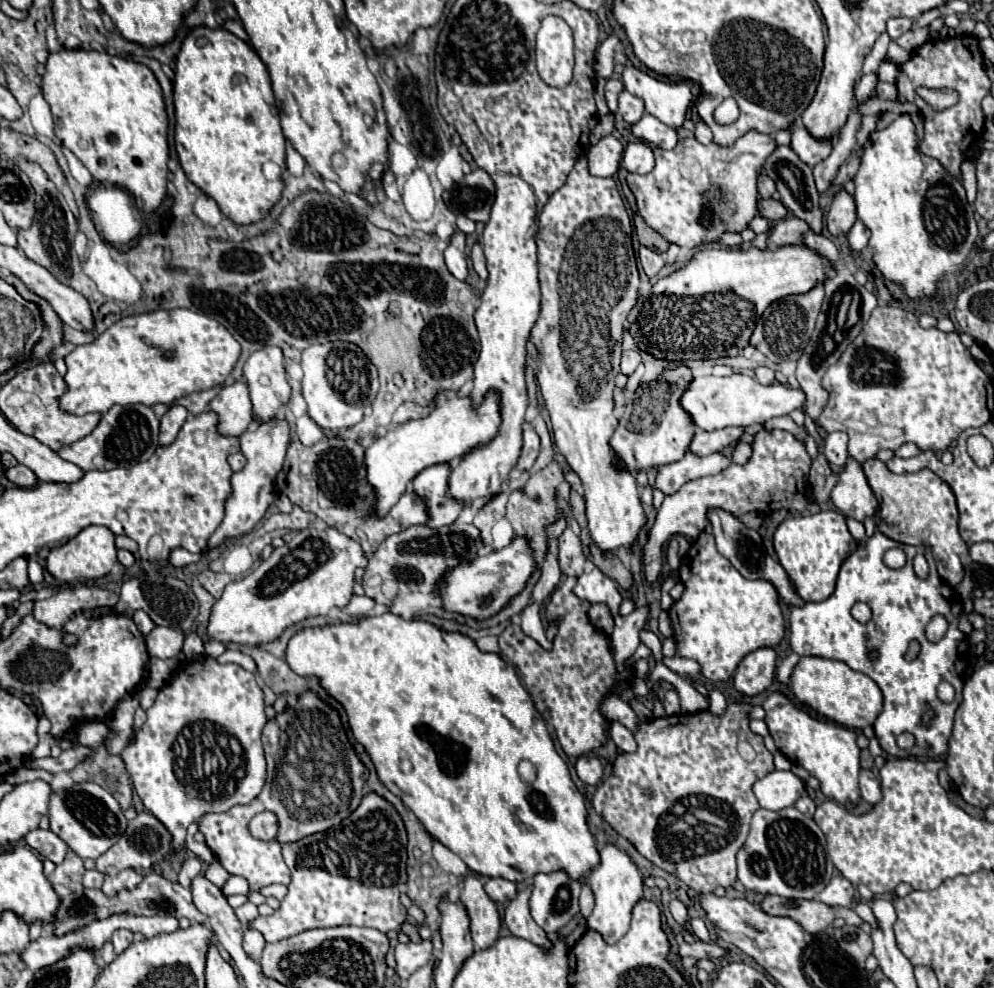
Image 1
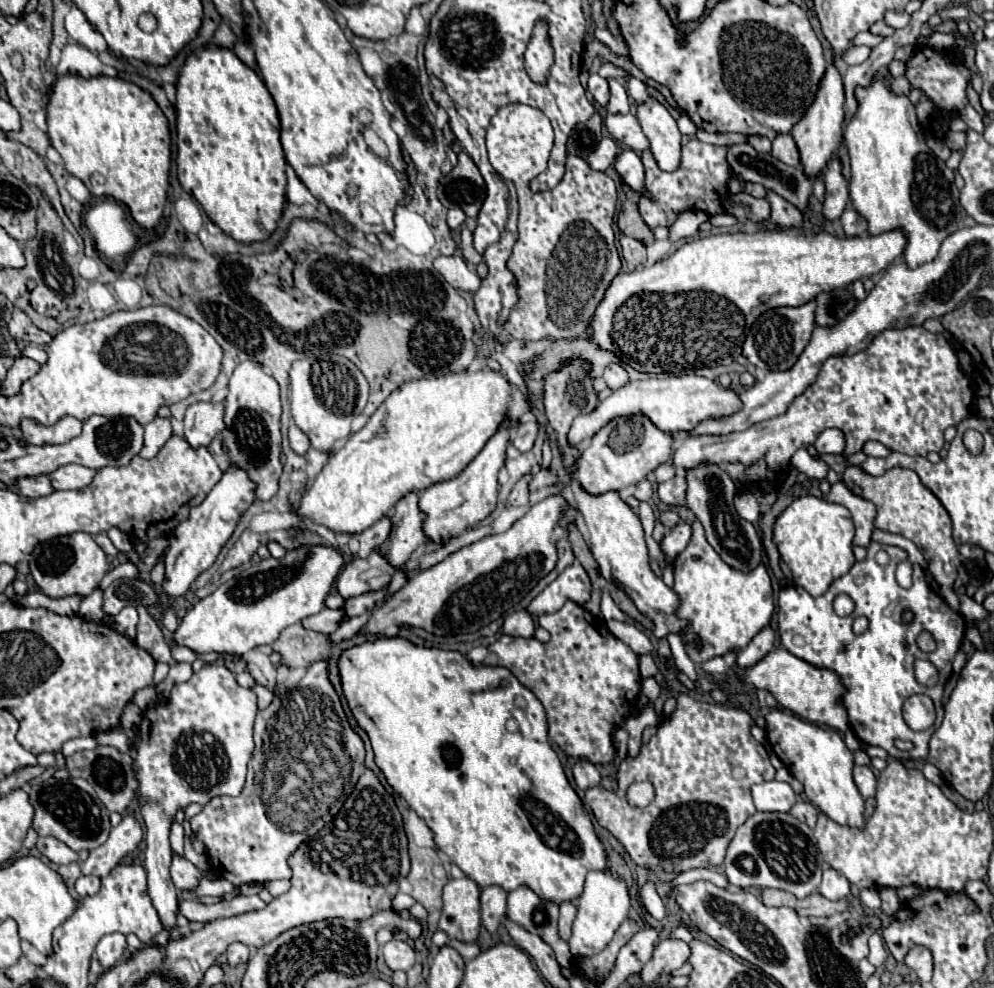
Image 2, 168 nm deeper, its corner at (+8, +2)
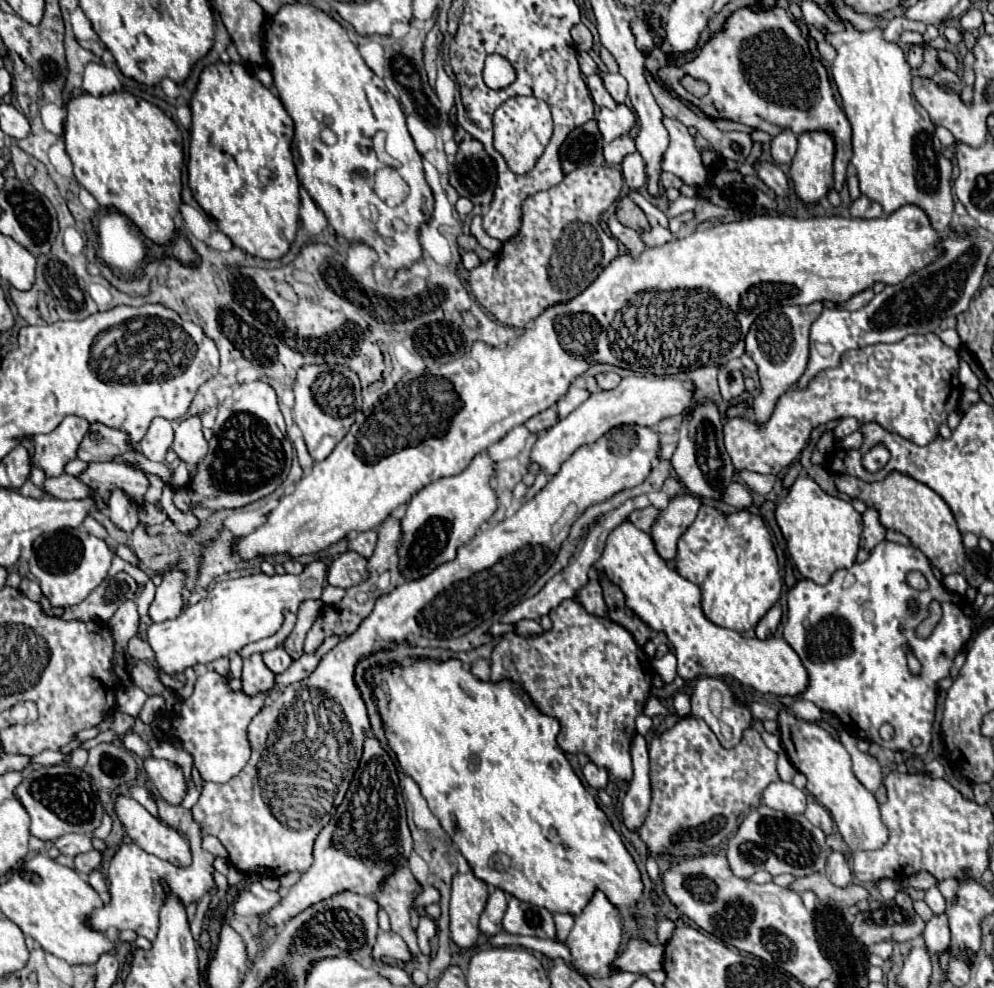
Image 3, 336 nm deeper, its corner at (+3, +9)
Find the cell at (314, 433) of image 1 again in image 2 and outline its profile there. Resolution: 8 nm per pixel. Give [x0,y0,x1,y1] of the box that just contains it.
[288,425,310,455]

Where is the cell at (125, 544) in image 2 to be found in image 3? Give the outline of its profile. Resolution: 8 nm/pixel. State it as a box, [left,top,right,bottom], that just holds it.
[107,492,139,534]

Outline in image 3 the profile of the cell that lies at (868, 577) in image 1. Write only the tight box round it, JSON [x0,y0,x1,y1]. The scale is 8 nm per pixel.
[779,540,971,756]

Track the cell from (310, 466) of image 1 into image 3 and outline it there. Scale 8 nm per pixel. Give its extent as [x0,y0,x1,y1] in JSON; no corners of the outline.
[349,530,377,558]

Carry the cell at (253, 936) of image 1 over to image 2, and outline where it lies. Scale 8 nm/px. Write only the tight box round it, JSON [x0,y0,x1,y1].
[226,943,250,967]

